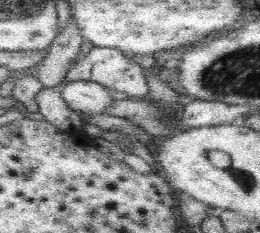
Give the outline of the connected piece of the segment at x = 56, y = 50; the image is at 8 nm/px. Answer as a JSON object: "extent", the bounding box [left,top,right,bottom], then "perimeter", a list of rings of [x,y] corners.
{"extent":[28,21,83,88],"perimeter":[[[71,21],[63,31],[58,32],[48,47],[43,61],[28,69],[35,70],[36,77],[45,88],[58,85],[66,76],[71,63],[81,57],[80,49],[83,37],[75,23]]]}

